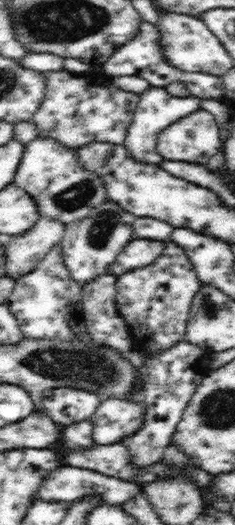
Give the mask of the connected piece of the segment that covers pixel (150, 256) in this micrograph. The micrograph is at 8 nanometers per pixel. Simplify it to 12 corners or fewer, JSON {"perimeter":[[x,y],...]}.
{"perimeter":[[130,241],[108,274],[116,277],[129,270],[154,264],[165,242]]}

